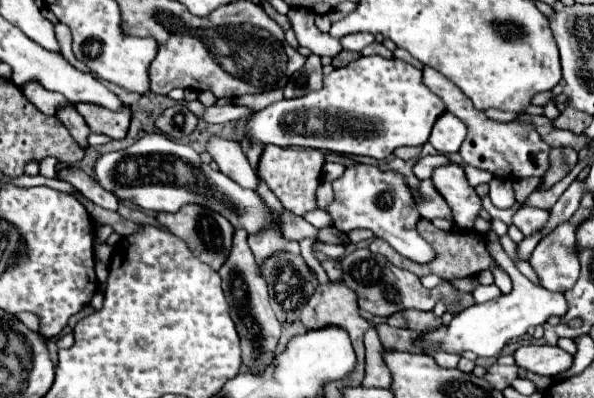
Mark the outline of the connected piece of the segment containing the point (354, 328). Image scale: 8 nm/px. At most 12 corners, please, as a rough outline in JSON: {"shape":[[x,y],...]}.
{"shape":[[345,282],[319,284],[301,322],[315,330],[337,324],[365,358],[357,294]]}

